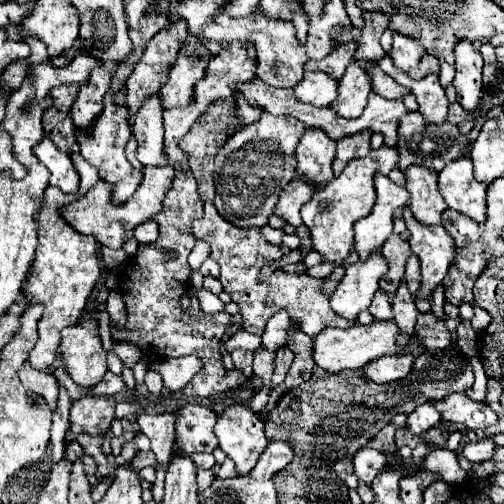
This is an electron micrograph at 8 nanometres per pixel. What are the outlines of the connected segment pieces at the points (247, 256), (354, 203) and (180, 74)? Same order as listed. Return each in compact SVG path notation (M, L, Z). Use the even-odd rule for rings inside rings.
M212 202L204 204L204 216L200 220L192 222L192 234L198 240L204 240L210 244L212 252L210 258L216 260L220 264L220 276L218 280L224 286L224 292L228 292L232 296L232 300L240 306L240 314L244 316L244 328L250 334L262 336L266 322L280 310L286 310L290 320L296 320L300 330L304 334L308 334L310 338L314 338L316 334L320 334L318 330L324 330L328 326L336 326L336 328L348 328L354 326L352 320L348 318L340 318L328 304L330 296L322 292L322 284L326 282L324 278L312 278L308 274L290 274L282 268L276 268L272 272L270 278L260 280L260 270L268 264L274 264L276 260L282 258L282 250L280 246L270 244L258 228L248 228L248 230L240 230L238 226L232 226L228 222L224 222L224 218L220 218L220 214L216 214L216 208Z
M382 146L378 150L370 150L368 156L352 160L340 176L336 176L324 190L318 190L310 202L302 206L302 222L308 226L312 240L314 240L314 250L326 256L328 262L342 264L342 260L350 254L354 246L354 224L360 218L366 218L374 206L376 192L374 192L374 174L382 172L388 174L394 166L398 164L398 152L396 148Z
M198 40L196 44L186 44L184 50L180 50L176 64L168 74L168 82L160 88L164 108L184 106L192 100L192 88L196 80L204 76L210 58L212 52L202 40ZM192 54L196 54L196 58L192 58Z

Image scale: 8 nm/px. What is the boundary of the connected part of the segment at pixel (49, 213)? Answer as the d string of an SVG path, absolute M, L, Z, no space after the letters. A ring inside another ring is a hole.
M48 186L44 195L44 202L40 206L38 214L38 248L36 258L32 262L32 276L24 288L28 294L28 302L44 304L44 314L38 322L38 342L30 352L30 364L32 368L50 368L54 364L54 358L58 354L60 346L60 330L76 324L80 318L80 312L86 306L86 300L100 278L100 248L102 244L96 240L96 236L86 236L74 230L60 214L66 201L62 200L62 194L55 186Z

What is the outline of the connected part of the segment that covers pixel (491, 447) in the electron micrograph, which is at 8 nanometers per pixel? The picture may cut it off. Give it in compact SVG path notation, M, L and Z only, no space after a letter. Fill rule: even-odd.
M462 434L462 454L470 460L470 462L484 462L488 458L492 458L492 454L496 452L496 442L494 438L484 438L484 440L478 440L478 442L470 442L466 434Z

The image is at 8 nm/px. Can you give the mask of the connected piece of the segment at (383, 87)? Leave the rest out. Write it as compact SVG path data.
M362 62L366 66L366 72L372 76L372 90L384 98L402 98L406 96L410 90L396 84L394 78L390 78L378 64L370 64L370 62Z

